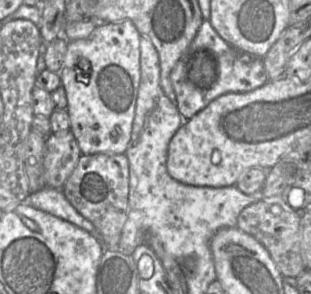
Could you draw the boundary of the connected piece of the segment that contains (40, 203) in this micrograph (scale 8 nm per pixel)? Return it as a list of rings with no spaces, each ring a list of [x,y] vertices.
[[[45,187],[30,194],[26,202],[39,210],[66,220],[99,238],[94,225],[69,203],[62,190]]]

